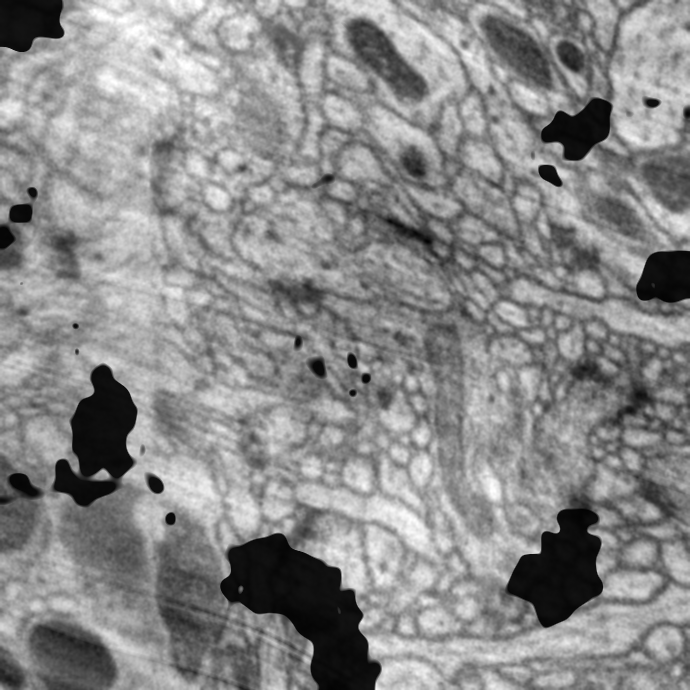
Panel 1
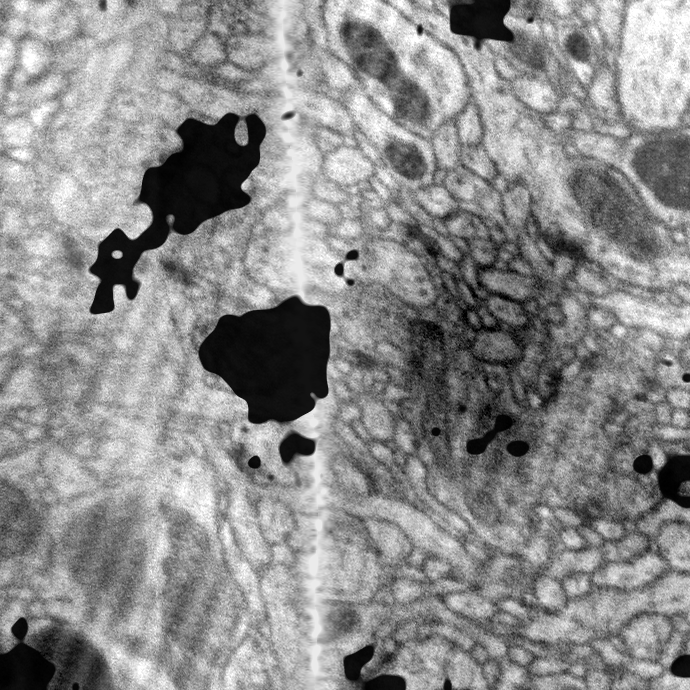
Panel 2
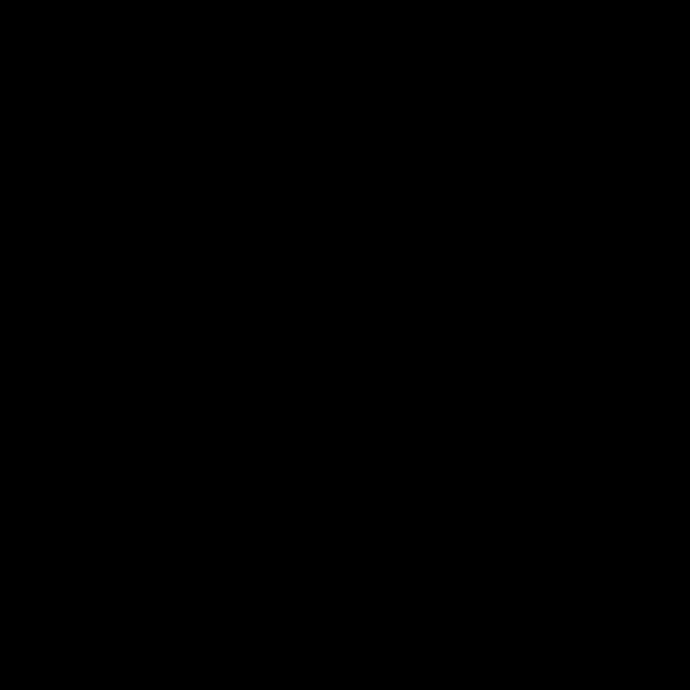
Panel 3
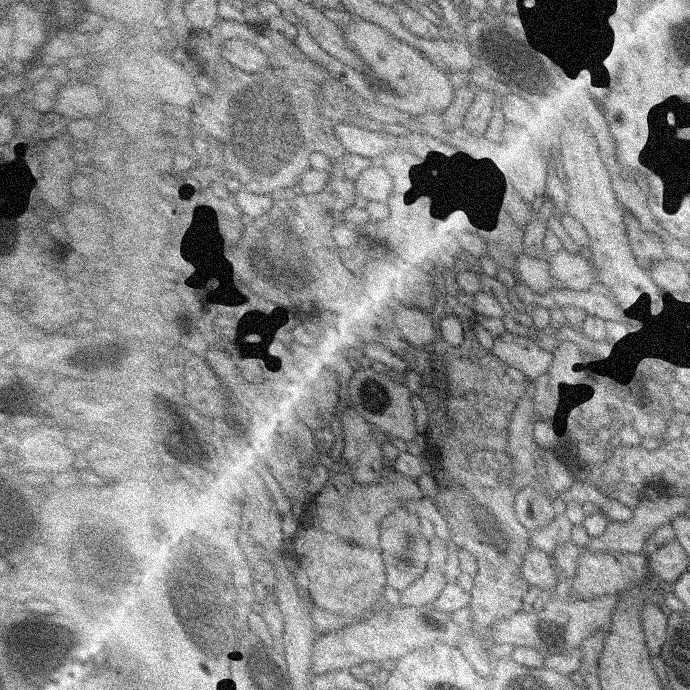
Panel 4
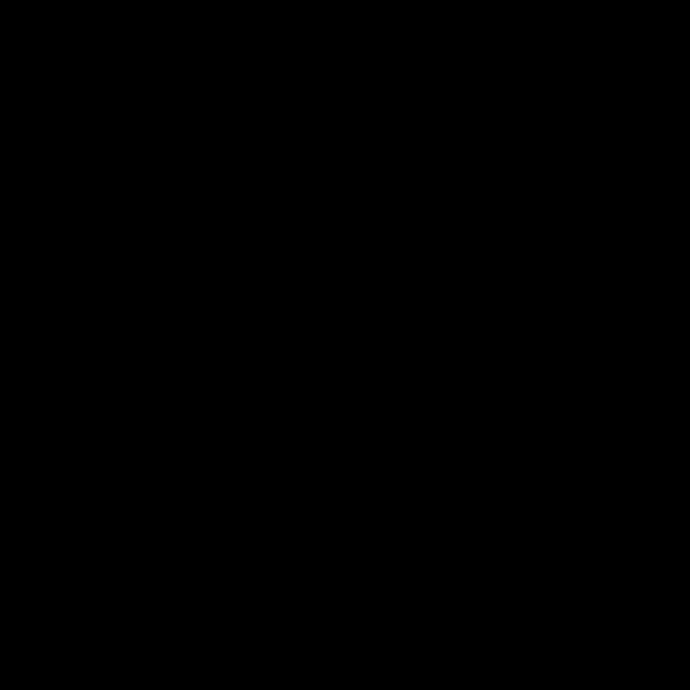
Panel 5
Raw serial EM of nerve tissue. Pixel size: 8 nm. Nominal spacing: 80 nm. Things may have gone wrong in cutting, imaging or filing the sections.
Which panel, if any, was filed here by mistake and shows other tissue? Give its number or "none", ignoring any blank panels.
none

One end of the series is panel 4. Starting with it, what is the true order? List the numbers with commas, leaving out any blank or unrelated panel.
4, 1, 2

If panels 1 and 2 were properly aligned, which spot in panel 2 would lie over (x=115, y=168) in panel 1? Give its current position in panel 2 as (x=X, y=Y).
(x=120, y=178)

